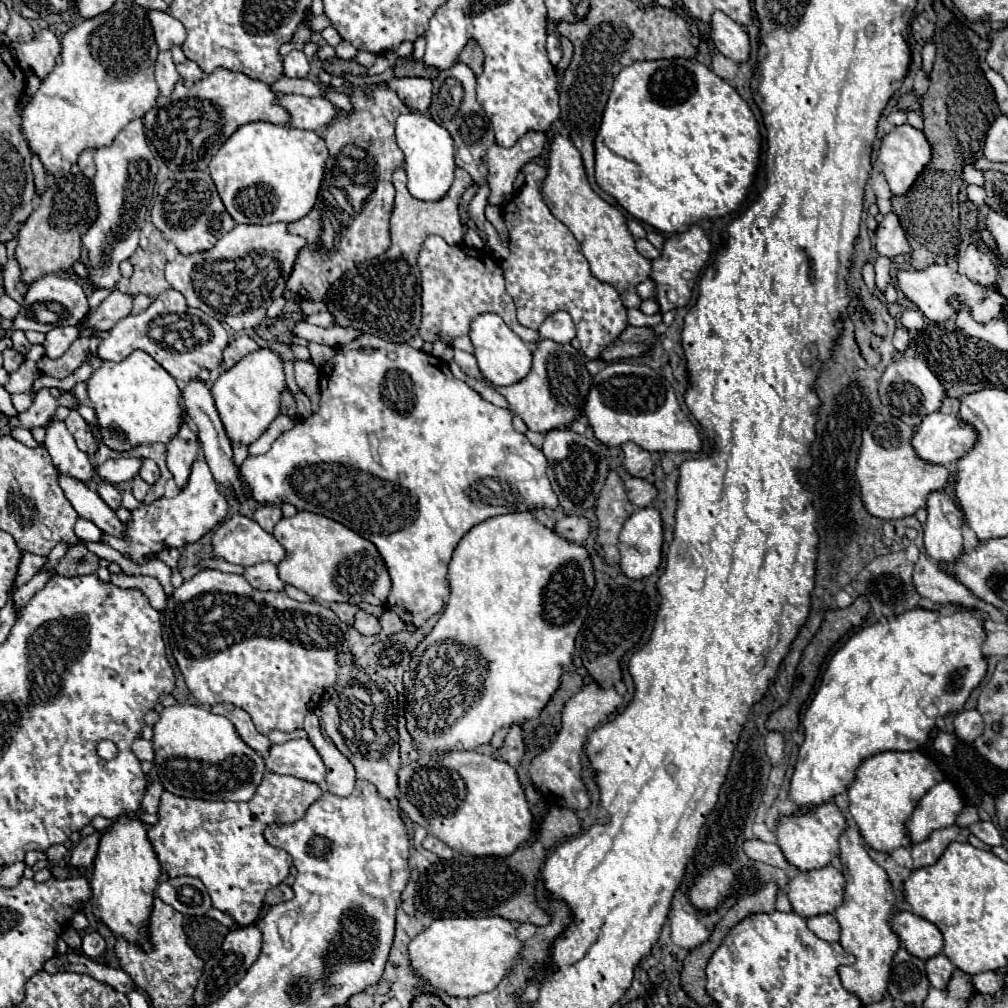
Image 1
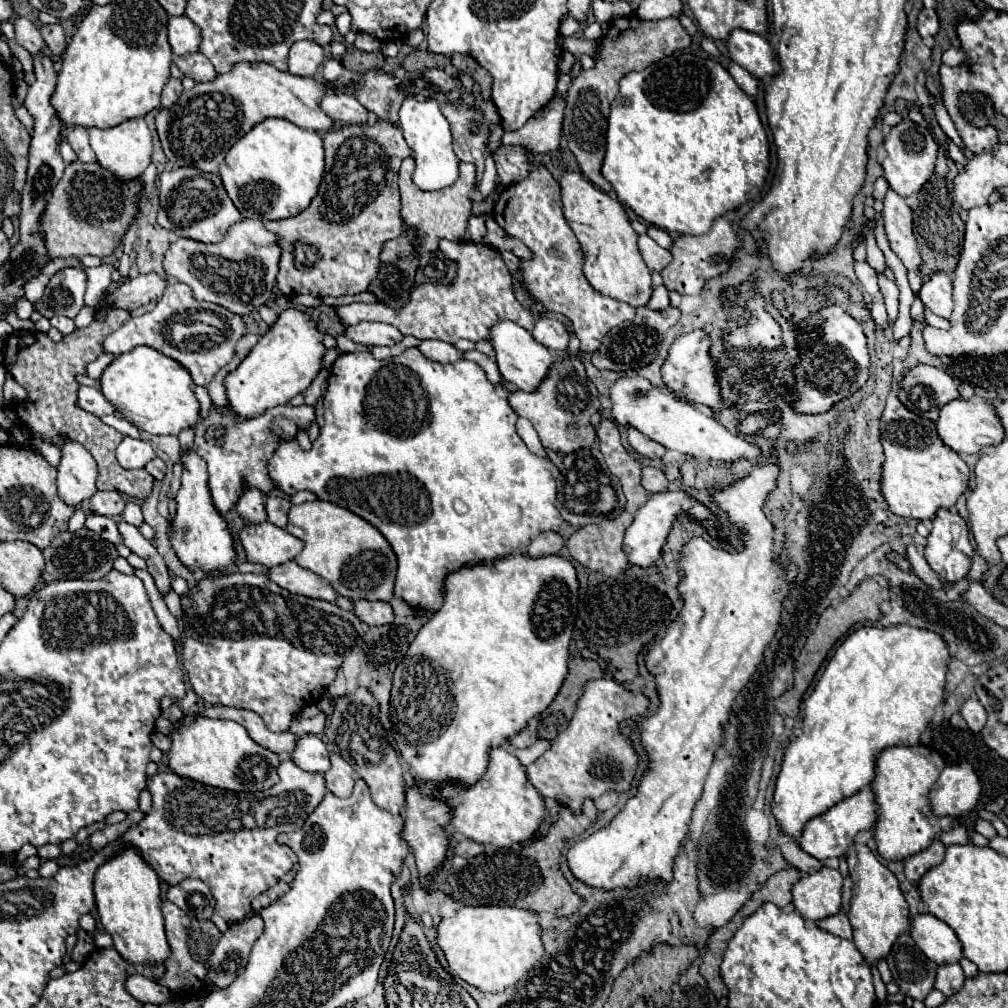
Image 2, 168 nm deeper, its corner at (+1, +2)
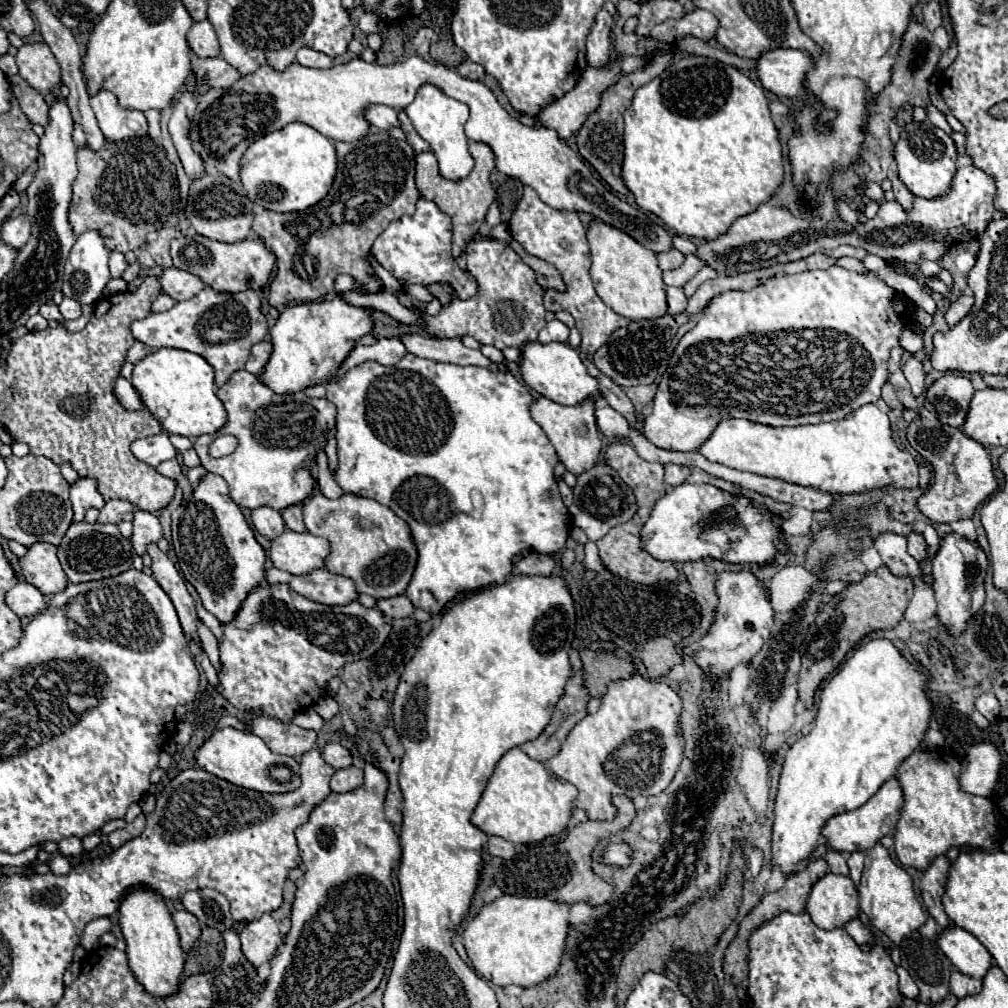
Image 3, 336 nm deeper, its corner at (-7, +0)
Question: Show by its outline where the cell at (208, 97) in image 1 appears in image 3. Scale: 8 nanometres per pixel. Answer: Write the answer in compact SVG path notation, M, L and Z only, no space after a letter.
M416 56L390 66L368 64L352 58L346 64L336 64L328 70L304 68L296 62L282 72L274 70L272 66L260 66L256 72L242 76L226 90L204 88L198 96L200 110L194 112L188 138L194 152L204 160L206 168L216 168L228 178L238 180L240 158L256 138L280 130L286 124L304 122L330 140L354 142L360 140L368 130L368 122L364 120L364 106L386 104L392 108L406 108L416 98L418 88L424 84L432 84L446 96L466 104L470 108L466 136L474 142L490 146L496 156L496 168L506 176L518 178L522 184L532 186L544 204L558 210L588 212L624 230L652 252L664 252L672 248L672 238L660 220L650 214L646 216L640 208L634 208L624 200L606 200L608 192L602 190L604 186L600 180L594 178L586 162L564 140L560 140L554 130L522 126L498 104L496 96L482 82L462 78L452 68L426 62Z

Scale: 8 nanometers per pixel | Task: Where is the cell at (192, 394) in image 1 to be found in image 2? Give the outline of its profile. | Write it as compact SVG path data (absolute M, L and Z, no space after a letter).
M244 490L242 498L236 504L238 514L248 522L248 524L262 524L266 520L266 508L264 508L266 496L260 490Z

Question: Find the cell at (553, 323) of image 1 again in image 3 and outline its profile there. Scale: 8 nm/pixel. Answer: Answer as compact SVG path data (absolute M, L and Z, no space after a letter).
M550 320L542 330L540 330L540 336L538 336L540 342L568 342L568 326L562 324L560 320Z

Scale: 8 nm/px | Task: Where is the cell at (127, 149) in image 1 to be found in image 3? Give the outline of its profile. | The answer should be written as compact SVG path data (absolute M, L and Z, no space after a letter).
M100 90L90 98L90 106L98 118L98 126L106 142L118 146L122 142L134 142L148 138L148 120L138 110L124 110L116 106L116 96Z

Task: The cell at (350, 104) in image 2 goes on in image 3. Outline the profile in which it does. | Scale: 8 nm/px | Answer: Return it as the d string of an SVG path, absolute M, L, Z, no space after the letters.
M366 106L364 108L364 118L370 126L376 126L380 130L390 130L394 126L398 126L398 118L396 118L396 110L390 106Z

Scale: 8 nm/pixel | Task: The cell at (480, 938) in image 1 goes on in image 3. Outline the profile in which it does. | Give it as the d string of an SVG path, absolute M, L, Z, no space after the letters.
M500 896L494 902L482 906L482 910L472 918L464 922L462 932L462 944L466 948L468 960L476 974L490 980L496 986L508 986L516 984L522 988L536 986L544 978L552 976L556 972L556 966L560 966L560 956L564 950L564 940L568 934L568 904L558 904L548 898L516 898L516 896Z

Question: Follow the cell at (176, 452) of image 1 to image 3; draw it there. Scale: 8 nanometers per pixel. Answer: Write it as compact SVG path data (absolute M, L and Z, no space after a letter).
M206 472L200 478L184 516L172 522L172 540L186 580L198 590L204 608L220 622L228 622L244 594L264 580L266 552L248 528L242 510L232 502L226 480L218 474Z

